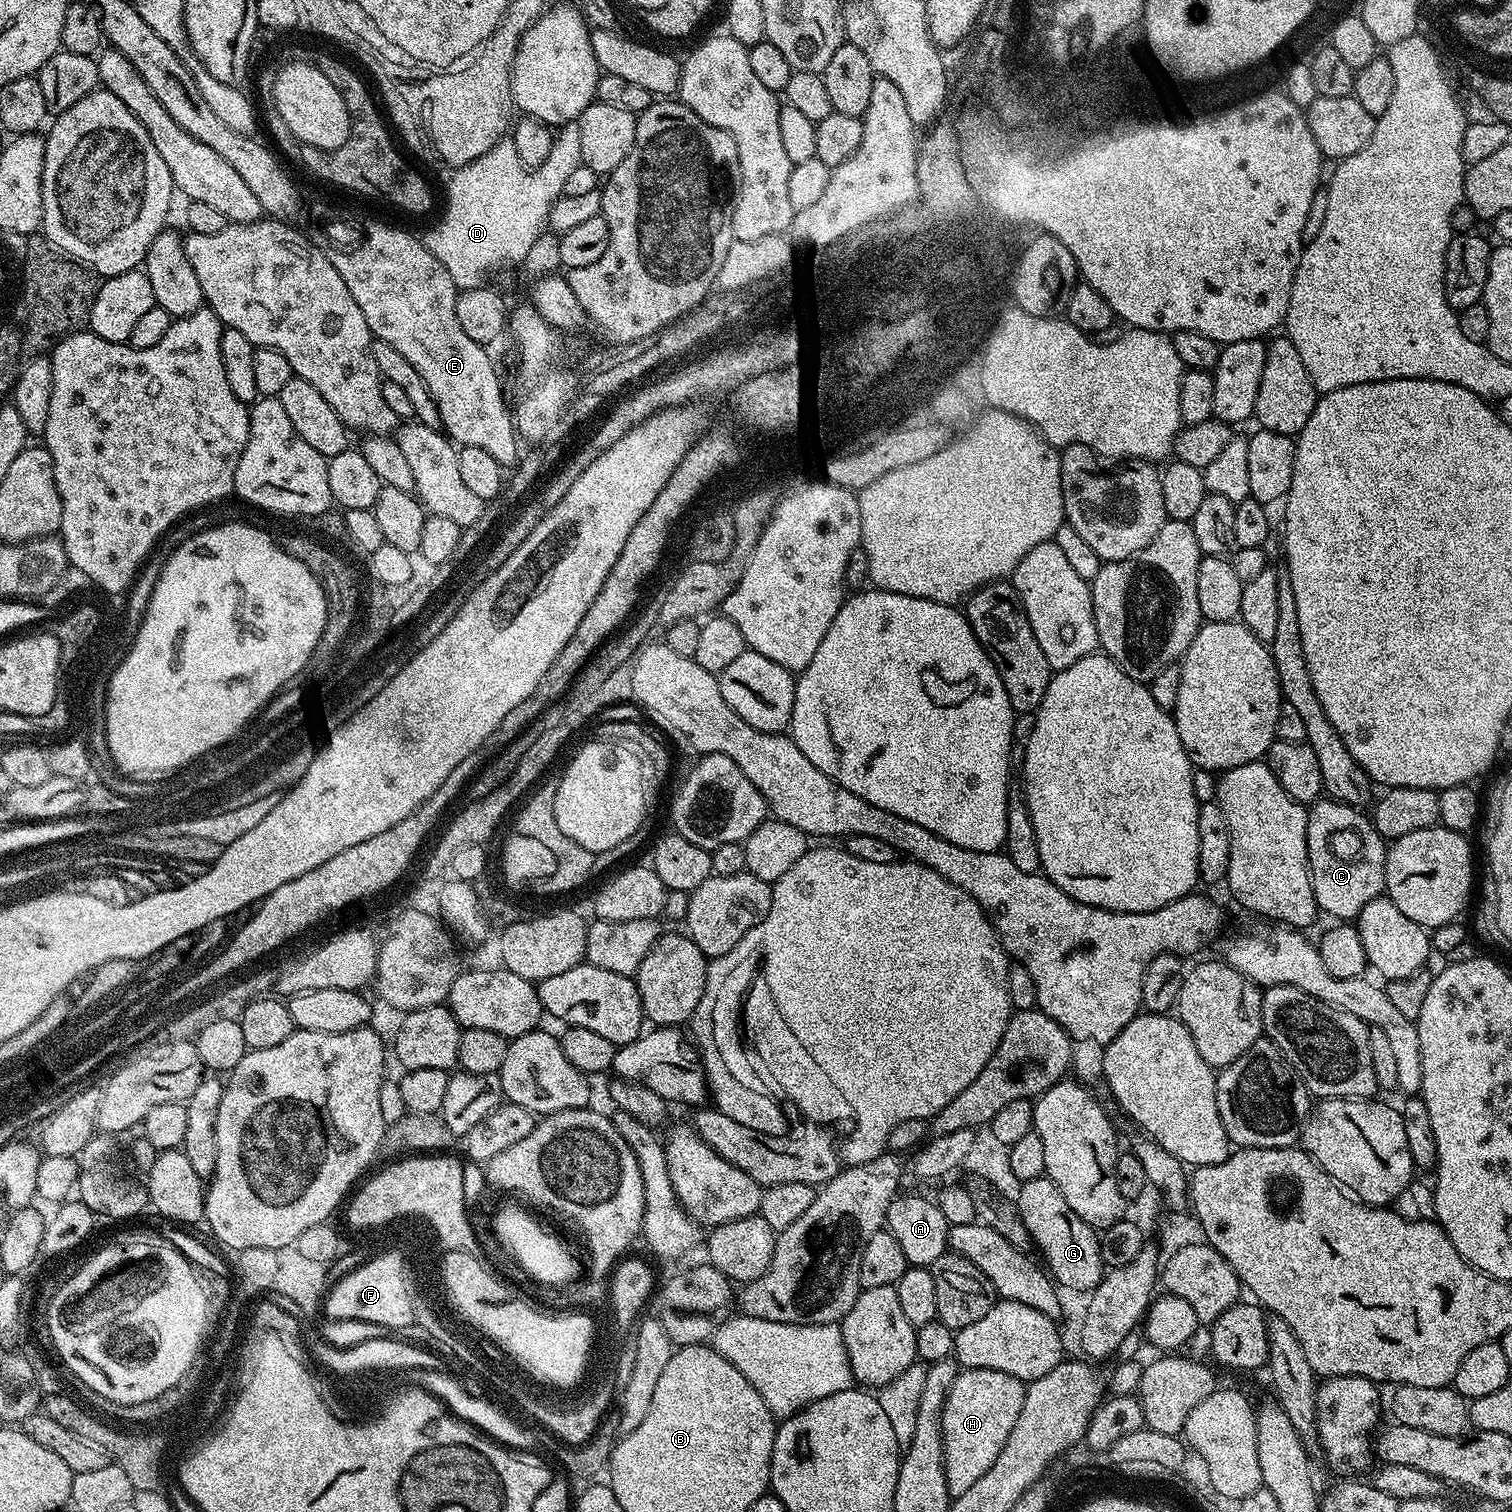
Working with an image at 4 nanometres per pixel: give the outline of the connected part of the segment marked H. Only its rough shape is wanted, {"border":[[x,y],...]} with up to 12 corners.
{"border":[[965,1368],[942,1414],[949,1497],[994,1466],[1025,1381]]}

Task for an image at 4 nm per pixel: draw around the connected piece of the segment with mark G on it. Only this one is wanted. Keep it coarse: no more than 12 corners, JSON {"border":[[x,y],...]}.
{"border":[[1046,1174],[1016,1208],[1061,1289],[1104,1279],[1100,1238]]}

